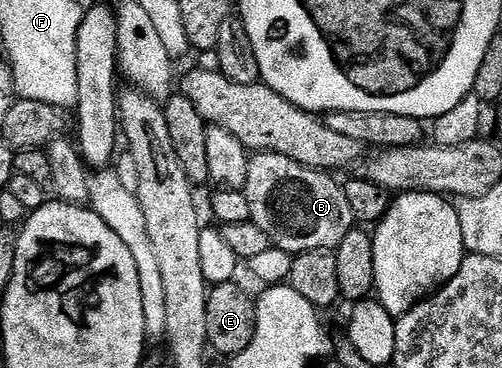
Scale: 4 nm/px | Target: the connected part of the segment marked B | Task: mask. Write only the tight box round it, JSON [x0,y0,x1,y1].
[244,152,356,254]

